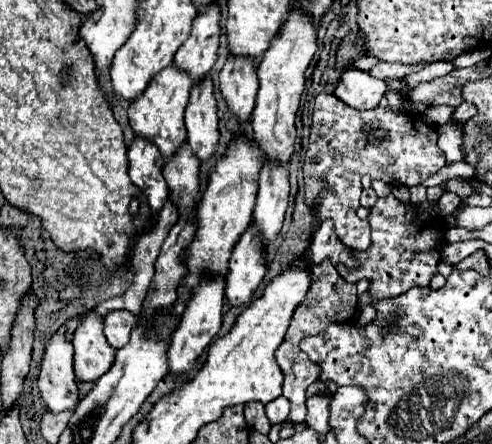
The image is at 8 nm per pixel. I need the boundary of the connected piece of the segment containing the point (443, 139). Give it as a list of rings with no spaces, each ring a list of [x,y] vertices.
[[[453,121],[441,125],[437,143],[443,149],[443,153],[447,157],[447,163],[463,159],[463,153],[461,153],[461,125],[453,125]]]

